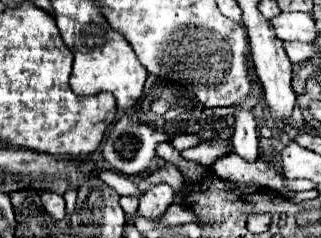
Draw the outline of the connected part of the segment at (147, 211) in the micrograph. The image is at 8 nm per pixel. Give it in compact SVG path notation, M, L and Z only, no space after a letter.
M158 184L140 198L138 216L146 220L160 220L174 200L174 190L168 184Z

